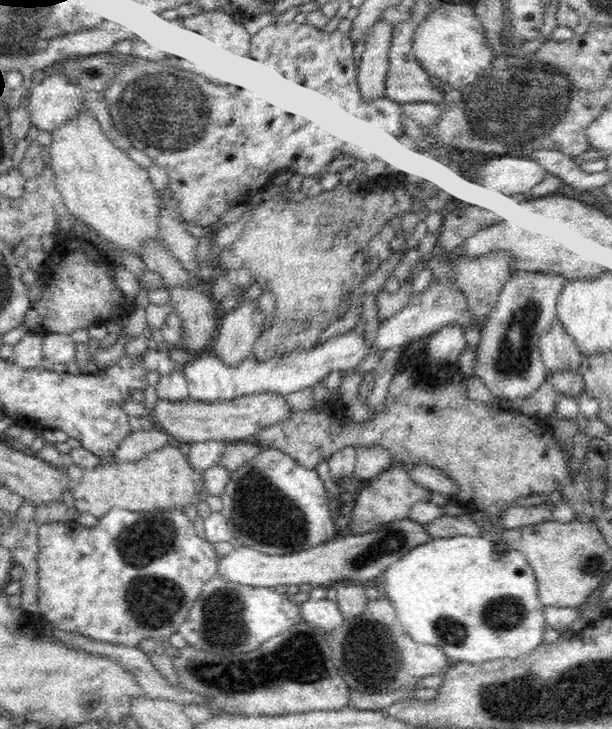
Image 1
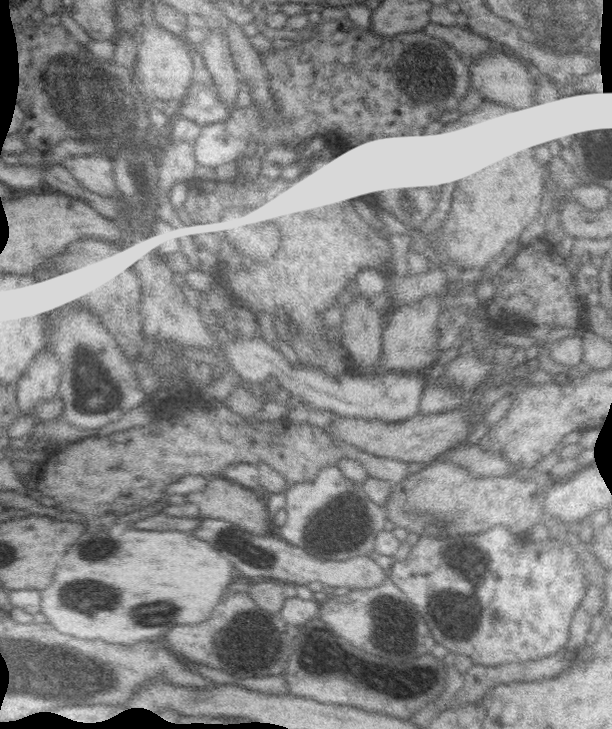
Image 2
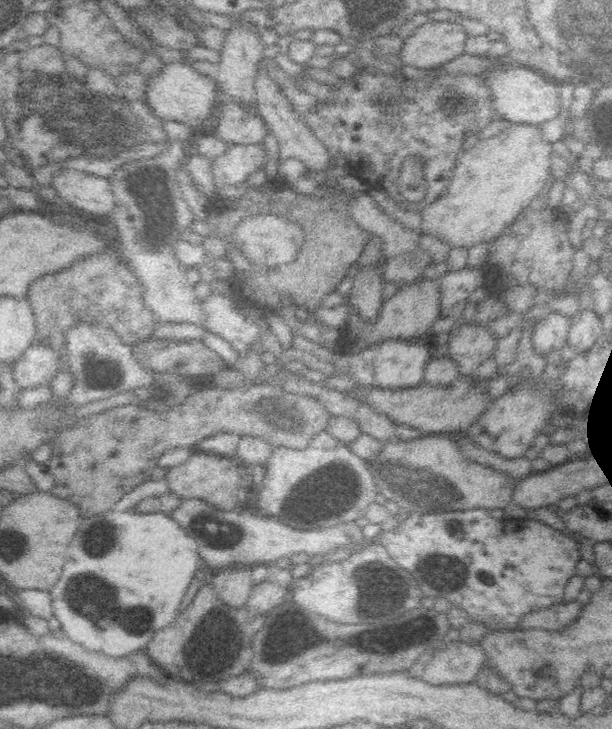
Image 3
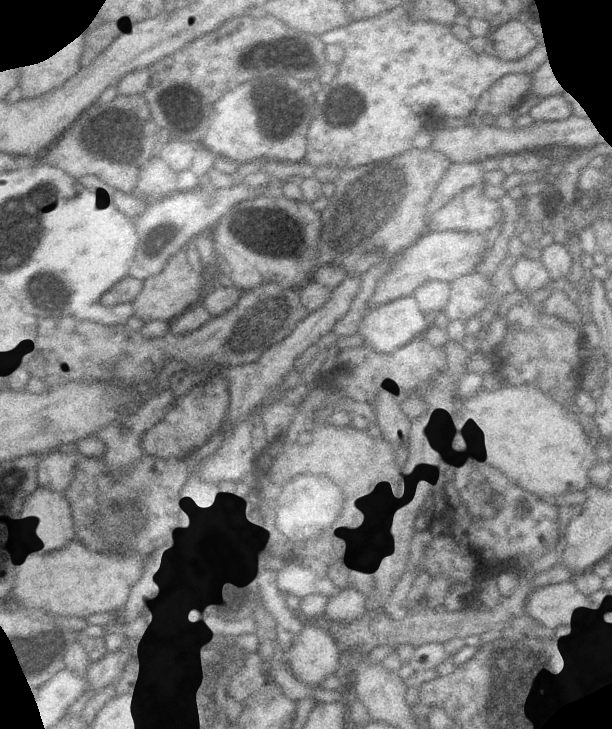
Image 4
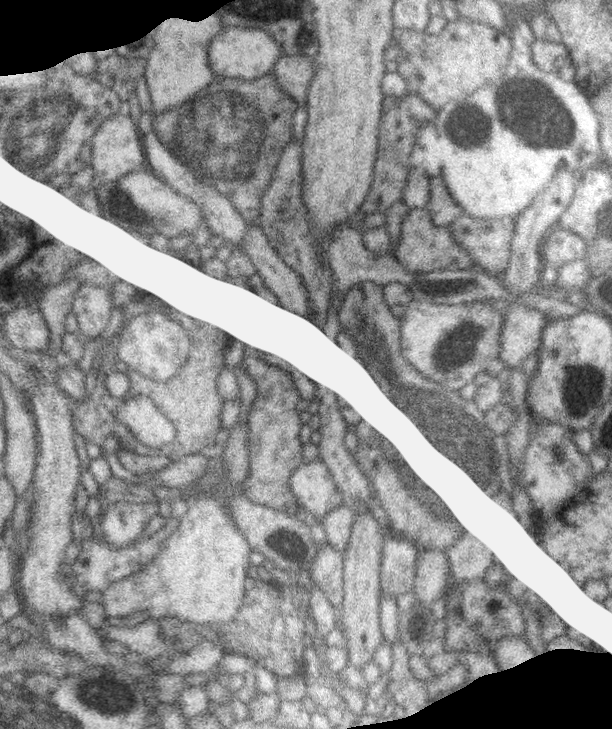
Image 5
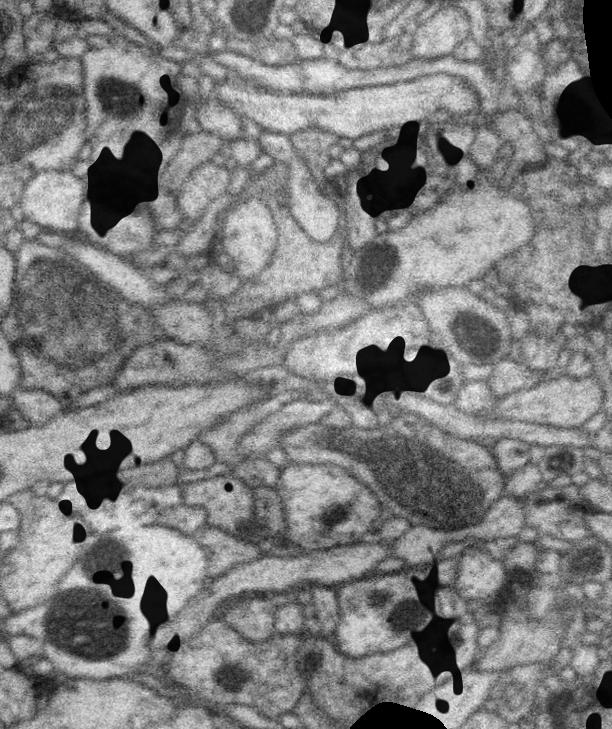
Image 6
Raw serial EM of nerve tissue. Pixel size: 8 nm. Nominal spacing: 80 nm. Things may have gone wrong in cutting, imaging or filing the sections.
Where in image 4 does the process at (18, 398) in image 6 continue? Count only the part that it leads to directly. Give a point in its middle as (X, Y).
(57, 471)

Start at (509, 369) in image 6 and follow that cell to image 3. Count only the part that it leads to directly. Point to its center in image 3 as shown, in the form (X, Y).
(472, 346)

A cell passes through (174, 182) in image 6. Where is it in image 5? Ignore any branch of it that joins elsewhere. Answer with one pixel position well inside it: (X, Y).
(55, 302)

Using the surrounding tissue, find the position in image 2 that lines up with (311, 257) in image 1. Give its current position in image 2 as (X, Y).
(293, 261)

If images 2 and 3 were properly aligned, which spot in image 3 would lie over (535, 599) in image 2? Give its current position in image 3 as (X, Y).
(520, 559)

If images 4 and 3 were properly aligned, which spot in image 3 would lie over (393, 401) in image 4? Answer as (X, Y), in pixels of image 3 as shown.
(376, 294)

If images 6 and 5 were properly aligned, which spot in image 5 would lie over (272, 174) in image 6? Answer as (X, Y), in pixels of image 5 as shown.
(105, 380)

